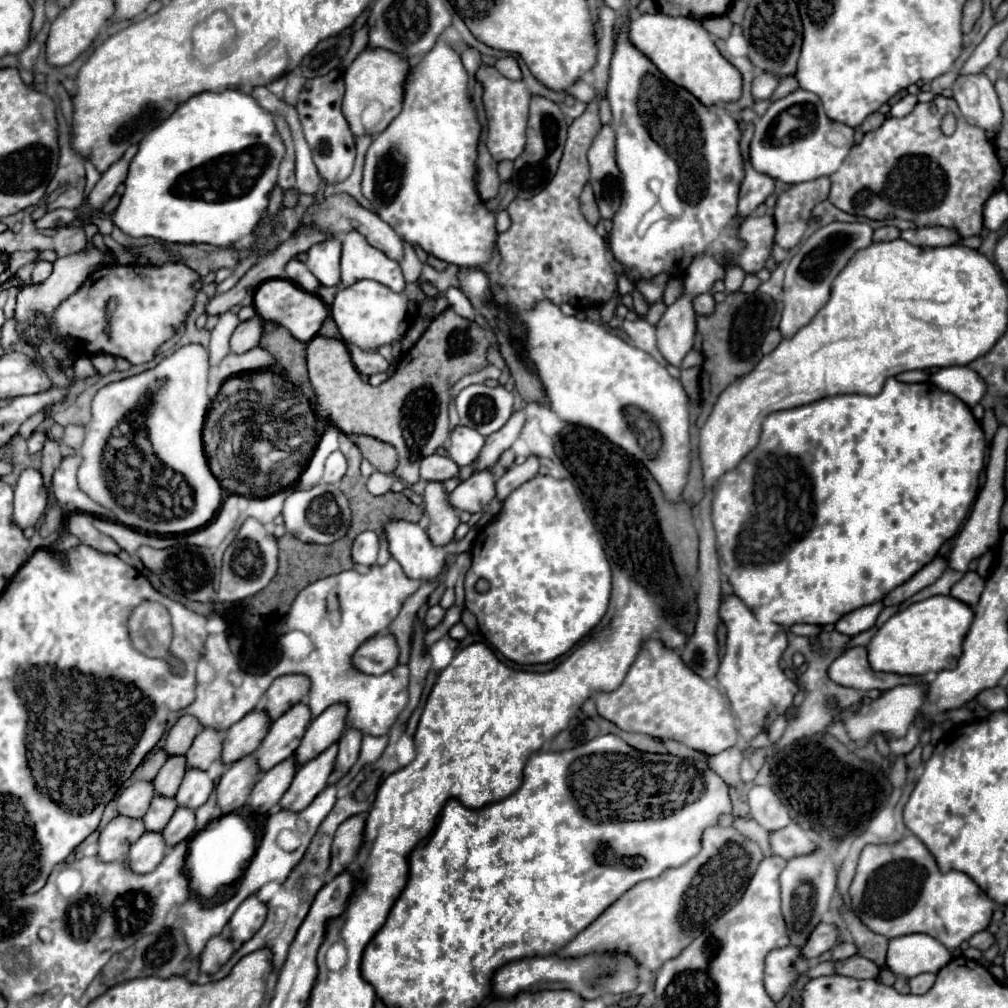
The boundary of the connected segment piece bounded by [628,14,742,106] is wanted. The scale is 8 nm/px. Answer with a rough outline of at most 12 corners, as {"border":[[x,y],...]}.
{"border":[[638,14],[628,40],[702,104],[738,100],[740,72],[690,18]]}

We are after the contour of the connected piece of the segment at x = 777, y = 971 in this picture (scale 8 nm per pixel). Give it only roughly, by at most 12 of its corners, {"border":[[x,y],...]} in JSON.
{"border":[[786,946],[766,956],[764,986],[774,1002],[798,980],[802,950]]}

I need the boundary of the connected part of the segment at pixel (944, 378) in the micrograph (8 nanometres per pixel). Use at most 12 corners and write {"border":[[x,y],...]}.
{"border":[[968,366],[940,368],[930,380],[970,408],[986,390]]}

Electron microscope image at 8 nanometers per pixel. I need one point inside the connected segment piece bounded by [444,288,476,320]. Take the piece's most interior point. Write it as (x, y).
(456, 300)

